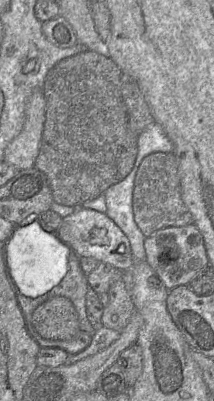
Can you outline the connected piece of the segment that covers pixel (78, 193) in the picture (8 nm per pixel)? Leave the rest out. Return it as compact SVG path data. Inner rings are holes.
M90 50L81 52L61 60L48 72L43 86L46 99L46 118L39 153L34 167L45 175L55 203L64 206L80 207L84 202L91 201L103 195L110 186L124 180L132 171L138 152L138 136L135 136L128 128L127 110L121 95L121 77L122 71L114 61L107 56L106 51L104 51L104 53Z

